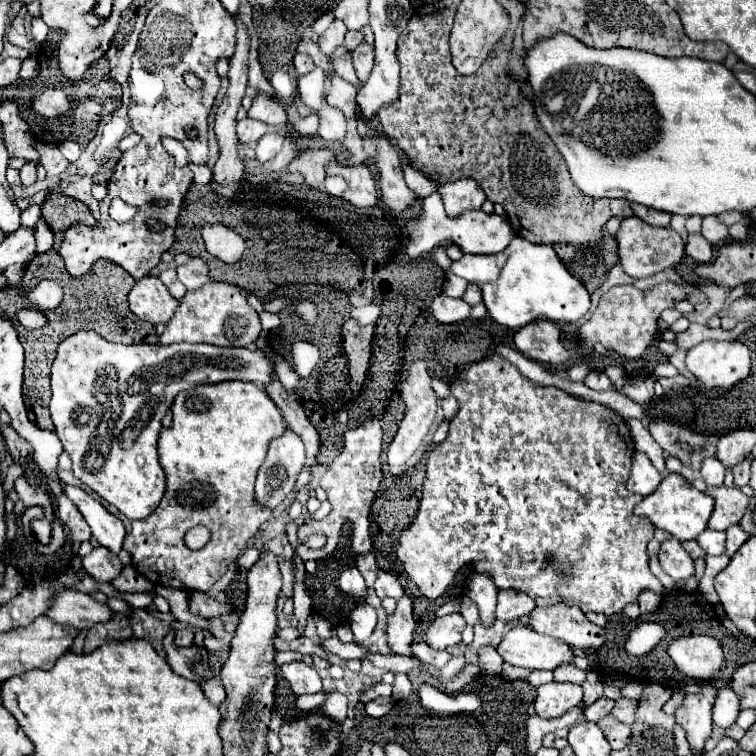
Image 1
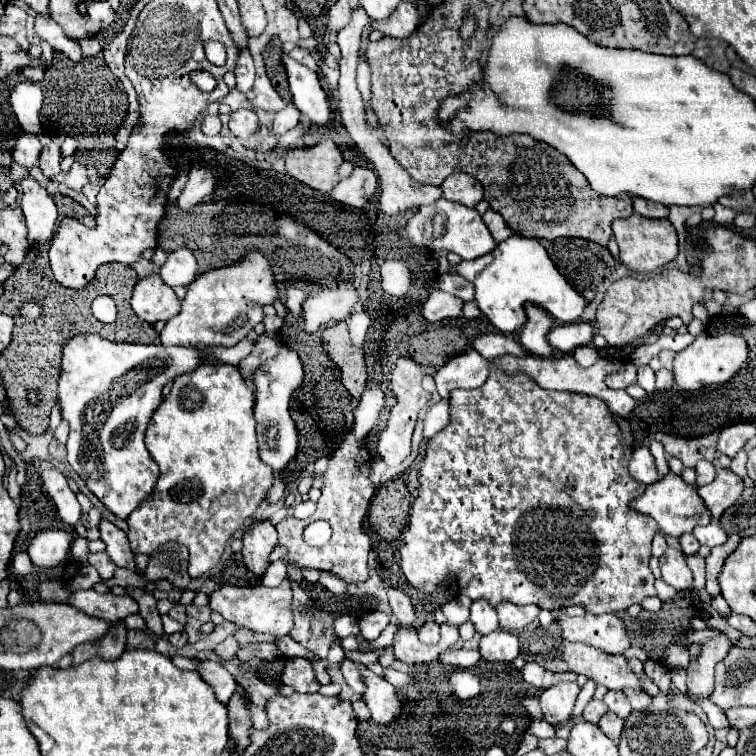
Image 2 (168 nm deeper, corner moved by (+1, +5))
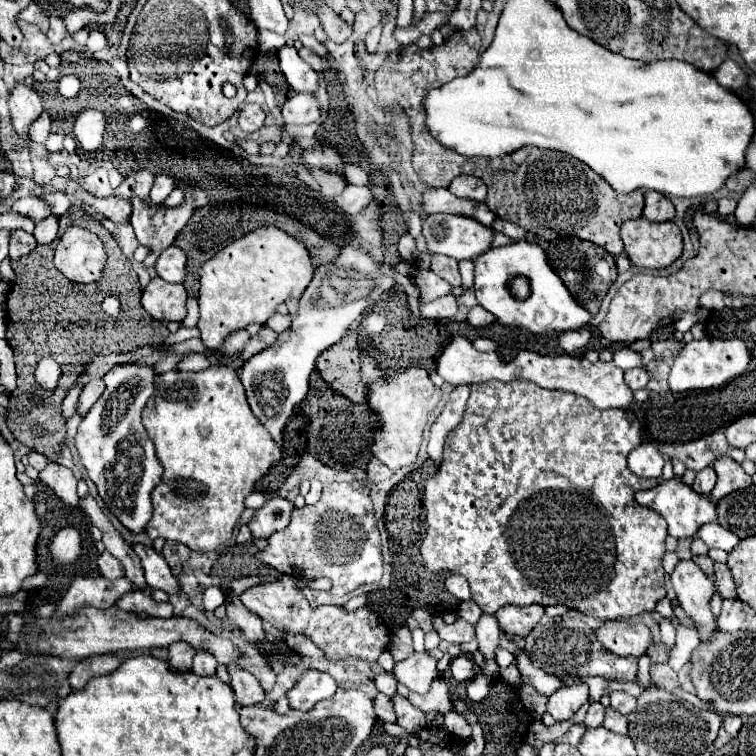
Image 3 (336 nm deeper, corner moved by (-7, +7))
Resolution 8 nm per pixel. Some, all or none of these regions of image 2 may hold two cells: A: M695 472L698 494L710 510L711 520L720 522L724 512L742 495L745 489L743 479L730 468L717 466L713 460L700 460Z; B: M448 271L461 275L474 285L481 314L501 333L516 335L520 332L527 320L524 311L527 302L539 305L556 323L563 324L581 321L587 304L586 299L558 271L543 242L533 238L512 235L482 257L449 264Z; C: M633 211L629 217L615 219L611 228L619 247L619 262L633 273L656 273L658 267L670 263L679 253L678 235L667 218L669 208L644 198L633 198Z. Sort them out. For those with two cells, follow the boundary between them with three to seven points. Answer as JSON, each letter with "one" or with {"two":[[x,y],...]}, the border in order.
{"A":{"two":[[717,466],[715,477],[706,484],[697,486]]},"B":"one","C":{"two":[[635,213],[651,218],[666,218]]}}

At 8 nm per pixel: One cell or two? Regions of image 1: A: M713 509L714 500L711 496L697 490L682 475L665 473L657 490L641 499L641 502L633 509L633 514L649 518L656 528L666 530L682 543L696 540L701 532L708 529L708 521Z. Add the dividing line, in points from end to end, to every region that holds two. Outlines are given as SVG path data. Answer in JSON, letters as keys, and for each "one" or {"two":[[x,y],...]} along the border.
{"A":"one"}

